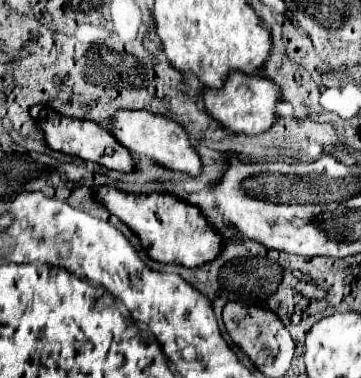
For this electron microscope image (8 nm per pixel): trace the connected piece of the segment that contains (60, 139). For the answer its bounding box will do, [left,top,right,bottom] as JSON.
[39,111,135,171]

